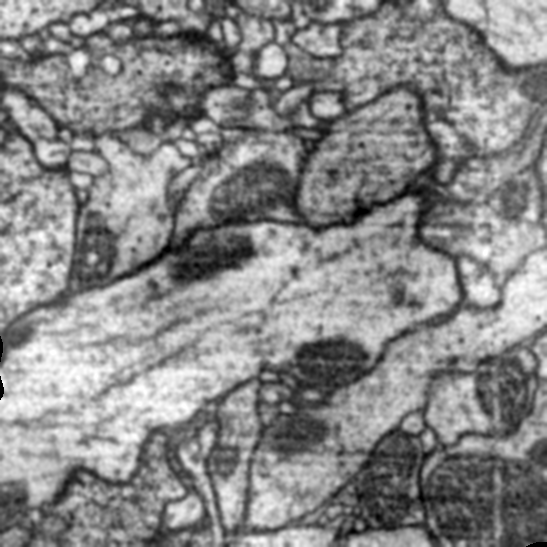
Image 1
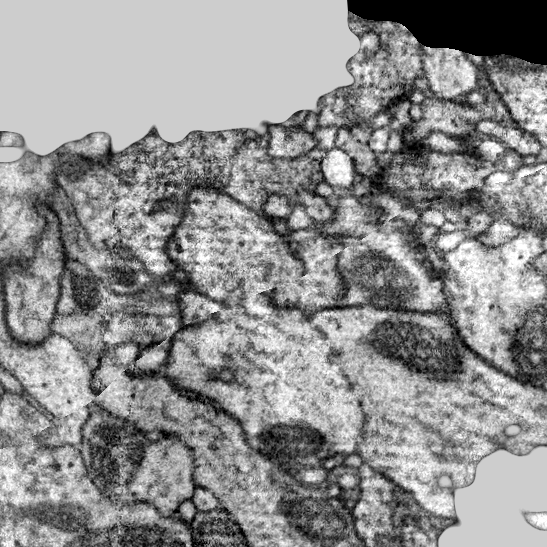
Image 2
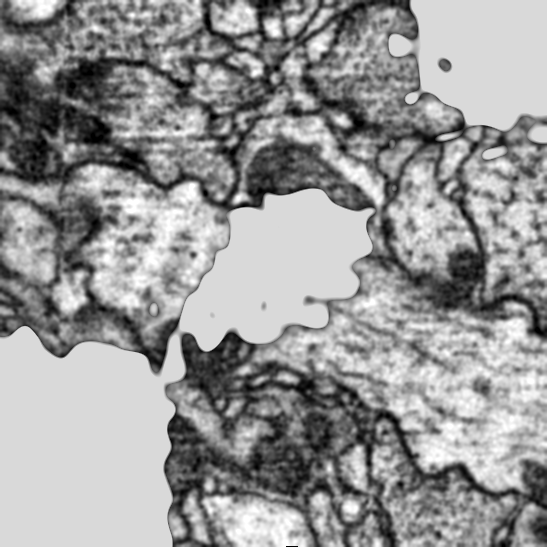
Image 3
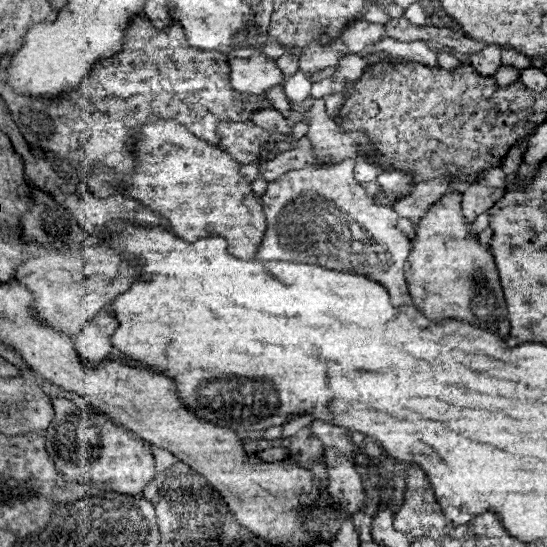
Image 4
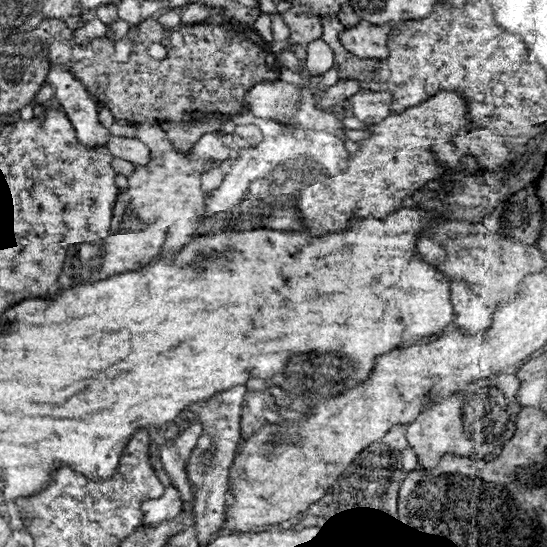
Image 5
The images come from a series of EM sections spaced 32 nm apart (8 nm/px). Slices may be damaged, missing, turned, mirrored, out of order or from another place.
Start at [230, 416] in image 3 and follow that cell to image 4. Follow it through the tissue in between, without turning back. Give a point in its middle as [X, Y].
[273, 455]

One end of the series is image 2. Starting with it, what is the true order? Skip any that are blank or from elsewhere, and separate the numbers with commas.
2, 1, 5, 4, 3

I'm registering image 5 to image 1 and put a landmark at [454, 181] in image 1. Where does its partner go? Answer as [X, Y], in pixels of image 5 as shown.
[452, 199]

